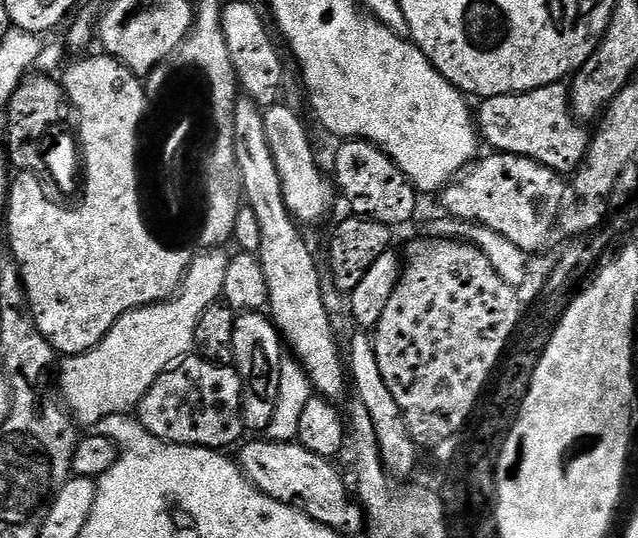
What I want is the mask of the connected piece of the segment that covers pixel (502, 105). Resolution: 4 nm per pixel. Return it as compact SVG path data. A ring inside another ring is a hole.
M564 82L552 83L539 89L524 91L522 95L500 95L480 100L475 111L475 122L480 138L490 143L492 150L506 155L522 155L536 163L551 168L558 173L573 171L581 163L585 150L589 147L589 135L571 110L569 101L570 88Z

